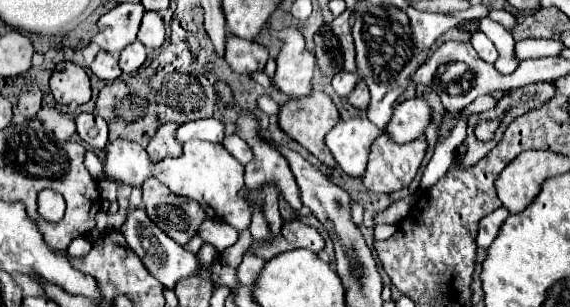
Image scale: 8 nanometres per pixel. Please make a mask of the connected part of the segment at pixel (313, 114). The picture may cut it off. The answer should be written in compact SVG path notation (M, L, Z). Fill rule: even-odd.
M313 91L307 97L299 97L299 99L289 99L281 111L279 111L279 127L291 137L295 139L299 145L303 145L309 153L313 153L323 165L327 167L335 167L335 159L331 155L331 151L325 145L325 135L337 125L339 121L339 111L333 105L331 97L321 93L321 91Z

